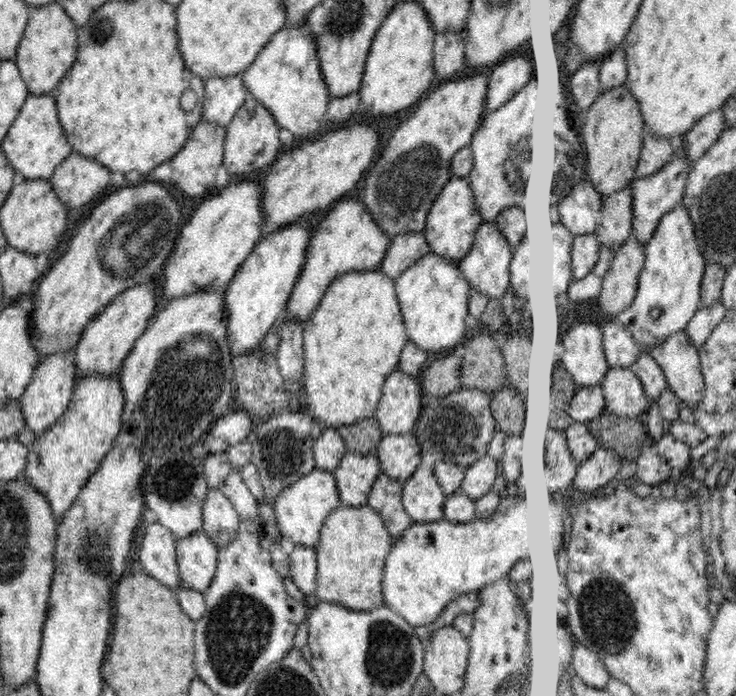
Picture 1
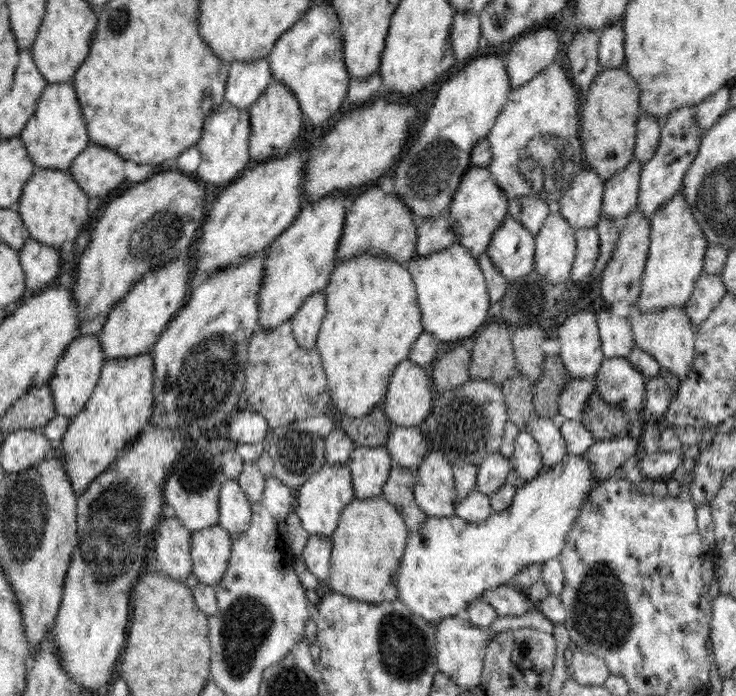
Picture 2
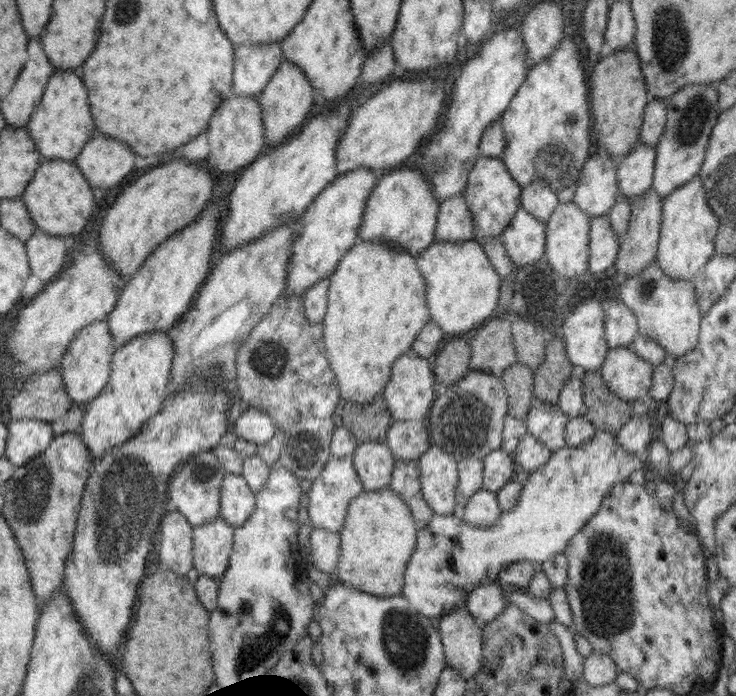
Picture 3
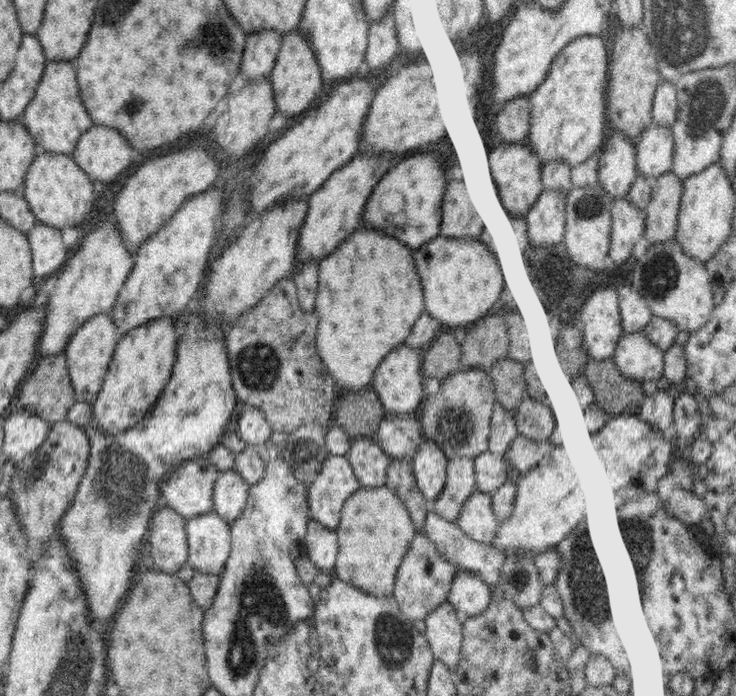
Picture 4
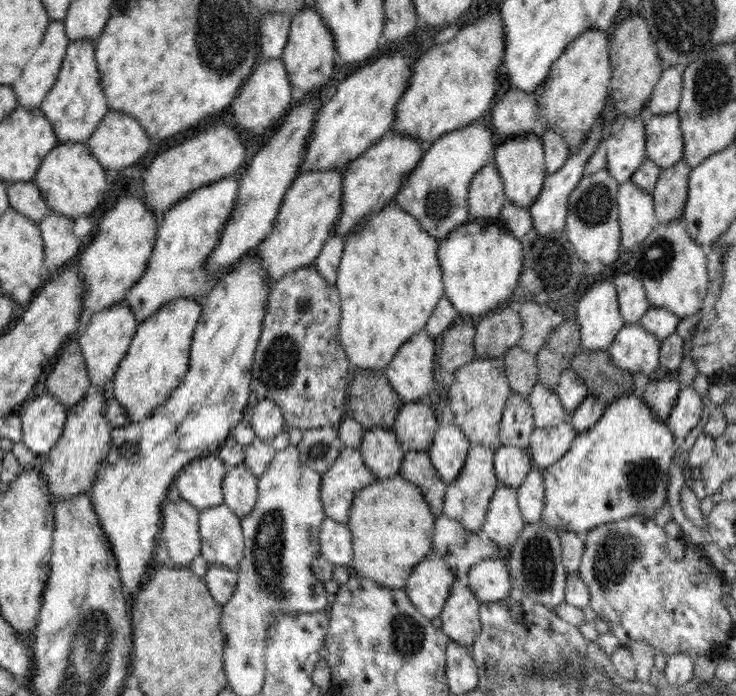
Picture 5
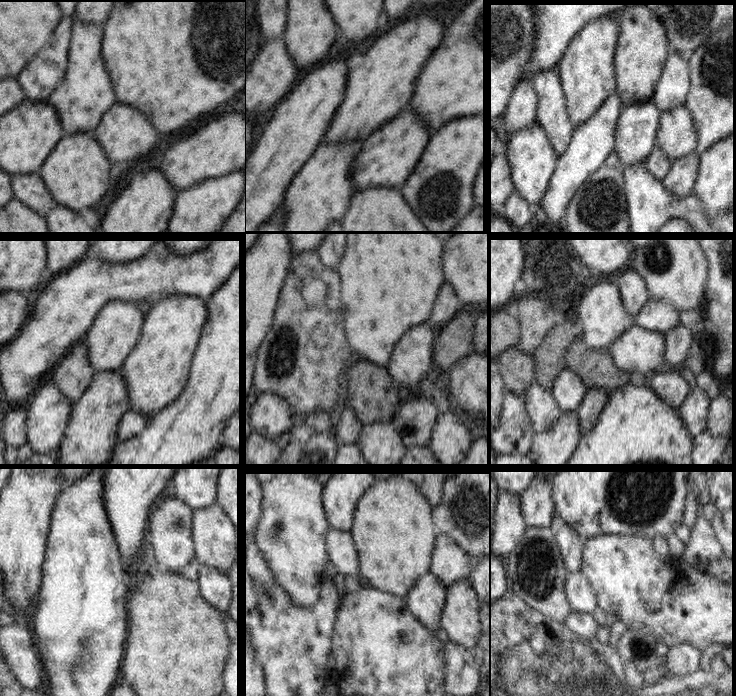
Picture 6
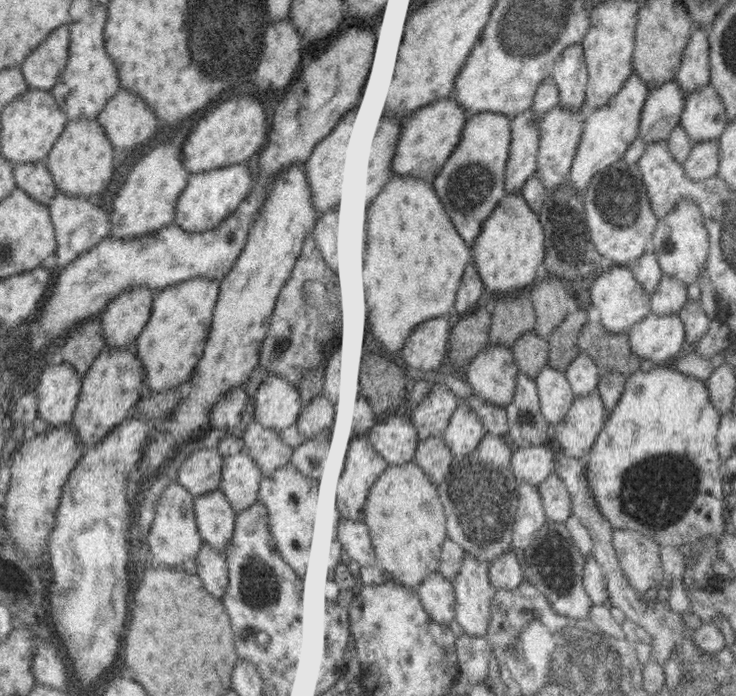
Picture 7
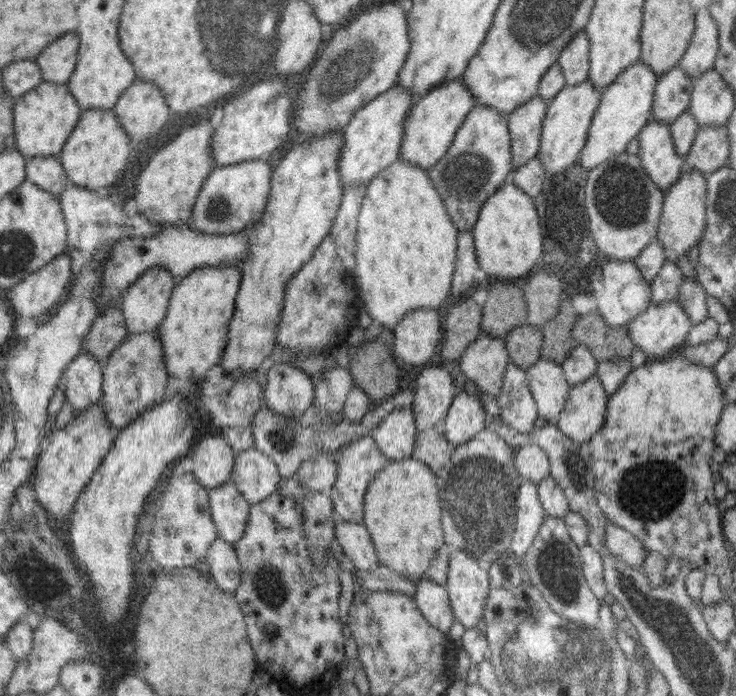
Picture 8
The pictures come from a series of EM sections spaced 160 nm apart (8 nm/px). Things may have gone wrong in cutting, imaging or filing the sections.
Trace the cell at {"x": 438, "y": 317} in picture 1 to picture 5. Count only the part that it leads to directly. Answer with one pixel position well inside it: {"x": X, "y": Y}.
{"x": 481, "y": 264}

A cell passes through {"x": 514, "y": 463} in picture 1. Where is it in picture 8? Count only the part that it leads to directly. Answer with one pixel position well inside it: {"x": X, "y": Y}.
{"x": 585, "y": 412}

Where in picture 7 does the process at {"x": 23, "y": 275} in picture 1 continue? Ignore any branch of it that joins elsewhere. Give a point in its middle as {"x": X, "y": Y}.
{"x": 78, "y": 225}

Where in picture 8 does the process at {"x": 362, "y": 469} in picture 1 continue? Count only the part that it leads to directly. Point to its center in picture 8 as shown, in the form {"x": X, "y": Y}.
{"x": 396, "y": 435}

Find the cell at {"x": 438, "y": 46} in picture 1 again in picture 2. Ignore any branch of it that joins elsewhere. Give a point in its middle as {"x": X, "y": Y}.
{"x": 467, "y": 34}

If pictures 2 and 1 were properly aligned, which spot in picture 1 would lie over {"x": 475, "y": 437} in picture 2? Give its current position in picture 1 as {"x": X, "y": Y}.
{"x": 467, "y": 437}

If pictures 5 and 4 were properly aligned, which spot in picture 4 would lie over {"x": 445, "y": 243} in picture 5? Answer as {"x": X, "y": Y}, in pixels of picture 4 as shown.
{"x": 433, "y": 247}

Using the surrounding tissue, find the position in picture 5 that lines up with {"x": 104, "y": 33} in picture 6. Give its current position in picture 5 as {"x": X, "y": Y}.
{"x": 105, "y": 32}

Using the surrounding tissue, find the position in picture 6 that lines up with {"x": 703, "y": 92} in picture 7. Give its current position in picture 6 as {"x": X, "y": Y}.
{"x": 694, "y": 95}

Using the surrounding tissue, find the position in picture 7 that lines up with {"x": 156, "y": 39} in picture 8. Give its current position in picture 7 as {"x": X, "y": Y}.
{"x": 149, "y": 38}

